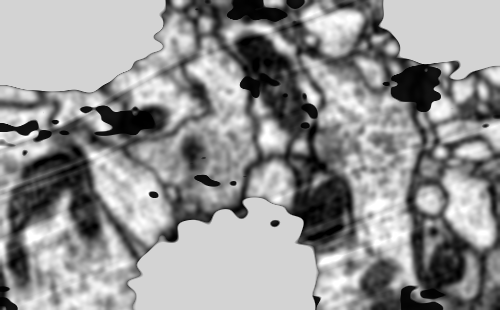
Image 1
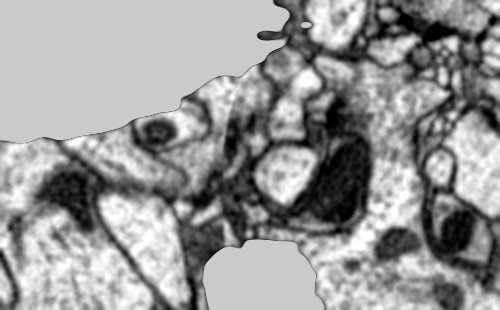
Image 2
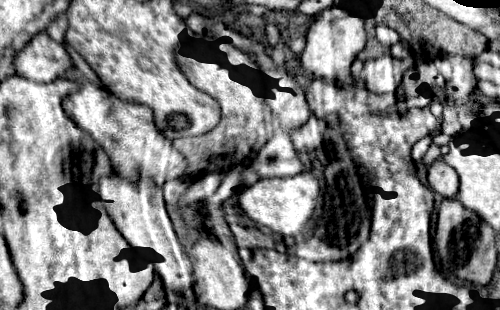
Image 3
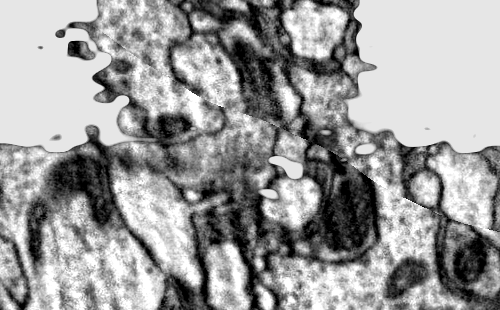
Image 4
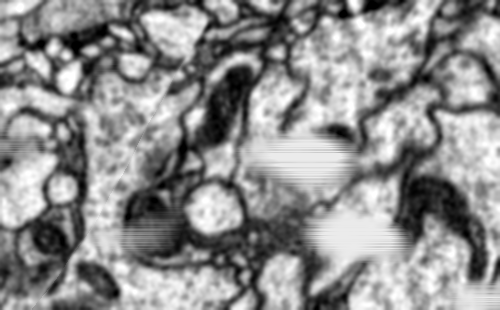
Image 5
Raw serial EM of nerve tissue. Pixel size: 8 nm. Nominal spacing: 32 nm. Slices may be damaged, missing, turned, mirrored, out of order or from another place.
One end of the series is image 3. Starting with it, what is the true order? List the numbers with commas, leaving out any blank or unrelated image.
3, 2, 4, 5, 1

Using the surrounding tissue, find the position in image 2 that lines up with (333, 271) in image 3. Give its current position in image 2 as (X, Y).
(331, 241)

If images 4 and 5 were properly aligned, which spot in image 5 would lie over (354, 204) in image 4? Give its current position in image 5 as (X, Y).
(143, 215)

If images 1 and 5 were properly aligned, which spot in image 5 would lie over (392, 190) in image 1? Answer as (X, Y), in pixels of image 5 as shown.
(104, 180)

